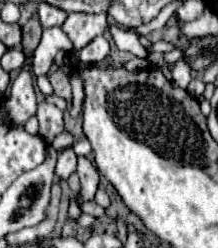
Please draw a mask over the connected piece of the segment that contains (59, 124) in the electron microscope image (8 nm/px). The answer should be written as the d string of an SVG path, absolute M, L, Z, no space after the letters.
M39 104L37 108L37 118L39 118L39 136L51 144L55 136L63 132L63 112L53 106L53 104Z

